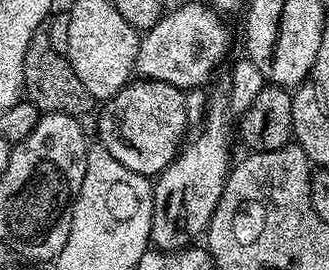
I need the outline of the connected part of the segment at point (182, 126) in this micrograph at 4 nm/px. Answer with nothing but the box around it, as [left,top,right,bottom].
[98,78,190,176]

